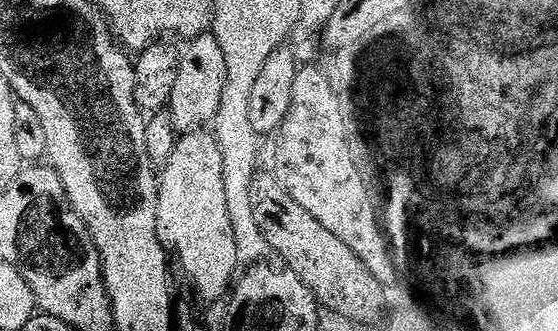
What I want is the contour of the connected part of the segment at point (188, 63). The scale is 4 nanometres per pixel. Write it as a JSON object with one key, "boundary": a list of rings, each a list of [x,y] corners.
{"boundary":[[[197,35],[184,44],[177,65],[175,89],[171,89],[168,113],[173,119],[173,127],[178,133],[197,133],[208,128],[219,113],[227,73],[227,57],[223,57],[223,45],[219,45],[216,35]]]}

